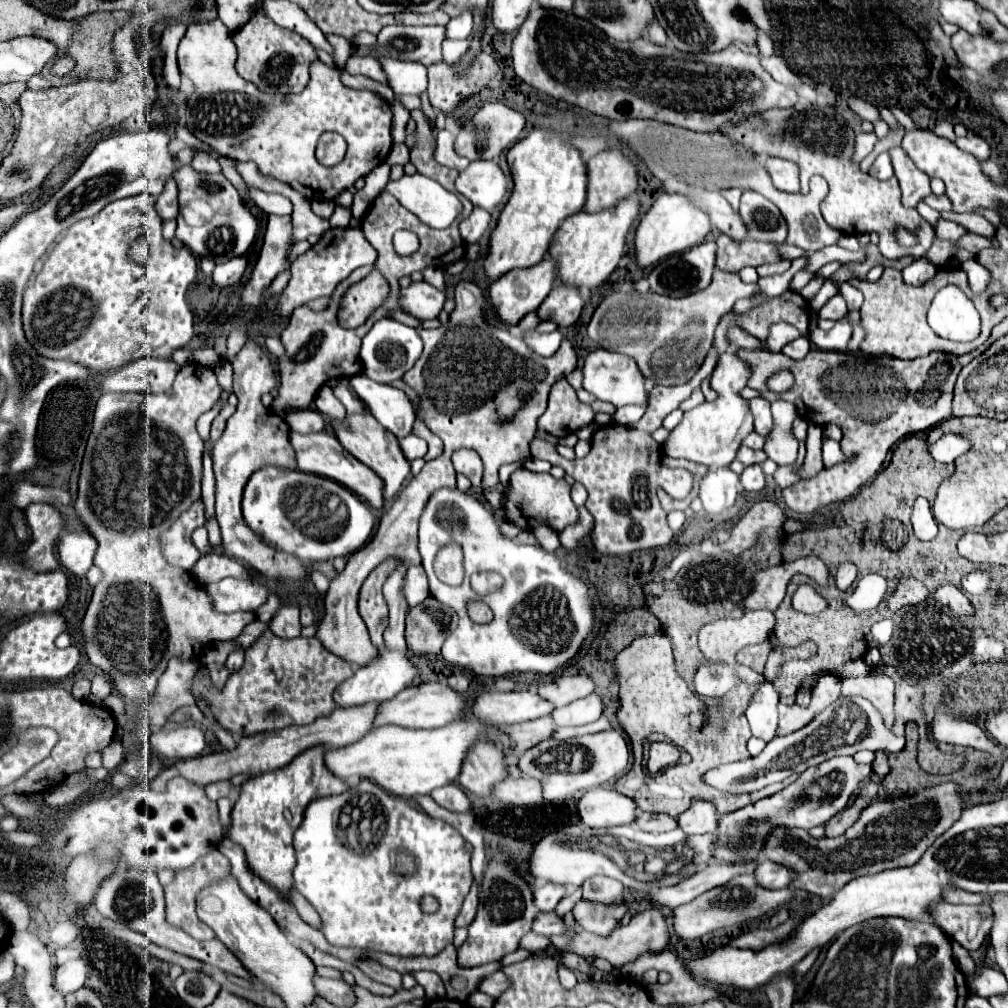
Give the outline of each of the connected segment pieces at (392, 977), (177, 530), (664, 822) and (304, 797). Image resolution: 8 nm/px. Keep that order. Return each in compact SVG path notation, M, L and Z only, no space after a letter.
M360 960L360 962L356 962L356 966L358 966L364 974L368 974L372 980L382 982L382 984L388 984L388 986L392 986L392 988L396 988L396 990L402 990L402 976L400 976L396 970L384 968L384 966L380 966L378 962L374 962L374 960Z
M198 500L188 512L184 512L180 516L180 520L162 534L162 544L164 544L164 554L170 556L170 562L174 566L180 566L180 568L186 568L190 570L194 564L196 564L196 548L192 546L192 540L190 540L190 534L194 528L202 526L206 520L204 520L204 506L202 506L202 500Z
M638 812L636 816L636 826L646 832L666 832L676 828L676 820L668 814L648 814L648 812Z
M316 746L300 756L296 756L288 766L274 770L252 774L252 778L242 784L240 798L232 810L230 824L230 840L236 840L244 848L244 856L248 856L248 868L256 872L256 876L264 876L268 884L276 884L280 892L288 898L292 892L292 868L294 868L294 848L292 834L302 824L306 806L318 796L318 786L322 796L336 796L346 792L346 784L332 776L324 766L324 748Z

